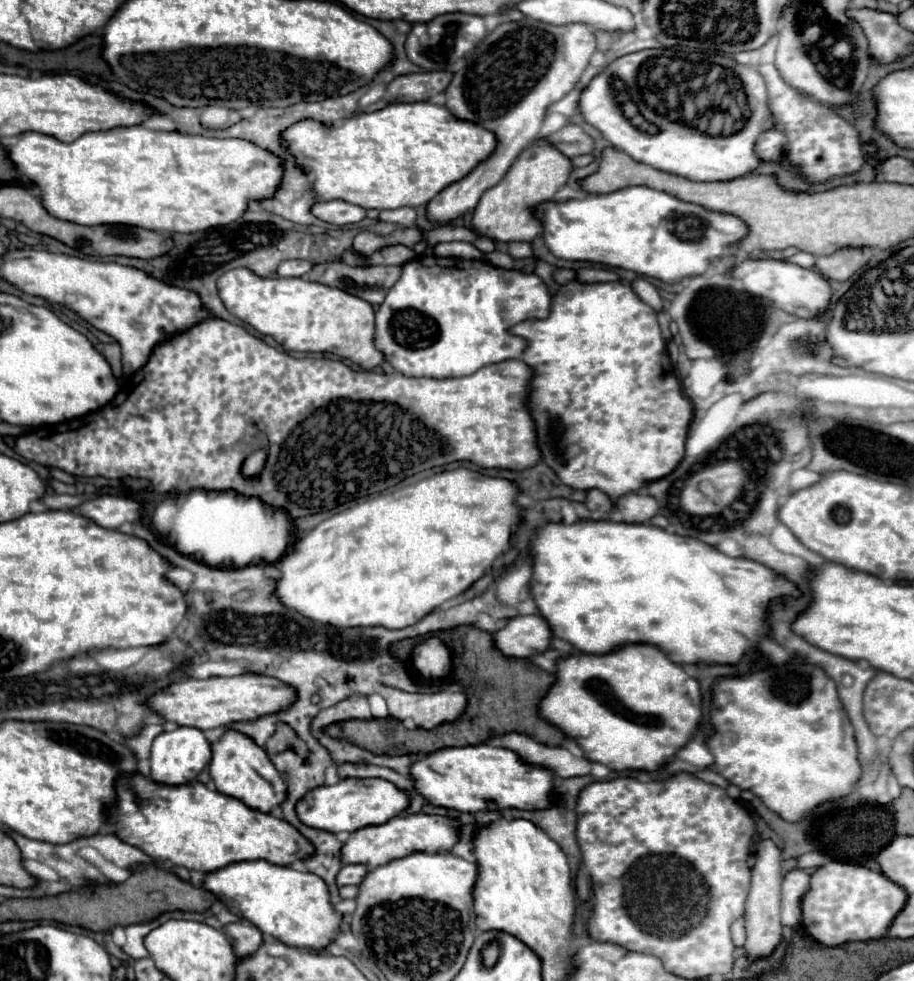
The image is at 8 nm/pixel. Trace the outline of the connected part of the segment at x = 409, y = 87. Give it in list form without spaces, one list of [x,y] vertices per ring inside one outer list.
[[[449,71],[401,75],[393,79],[385,89],[381,105],[389,105],[395,101],[427,101],[433,95],[445,91],[449,81],[451,81]]]

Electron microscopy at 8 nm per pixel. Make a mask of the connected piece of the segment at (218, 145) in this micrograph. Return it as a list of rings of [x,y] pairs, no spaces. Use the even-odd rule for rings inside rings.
[[[143,125],[135,127],[121,127],[121,129],[111,129],[111,131],[99,131],[99,133],[87,133],[79,137],[73,143],[61,143],[55,137],[41,135],[41,133],[21,133],[19,141],[9,149],[9,157],[13,157],[13,163],[17,165],[19,173],[31,179],[39,189],[41,189],[41,199],[45,209],[53,213],[57,219],[73,221],[77,225],[133,225],[133,227],[143,227],[151,231],[169,231],[169,233],[197,233],[201,229],[211,229],[211,227],[221,227],[237,221],[249,207],[251,201],[263,201],[275,197],[275,193],[281,187],[283,179],[283,159],[273,155],[267,149],[261,149],[259,145],[245,141],[245,139],[213,139],[213,137],[203,137],[203,135],[185,135],[185,133],[167,133],[167,131],[153,131]]]

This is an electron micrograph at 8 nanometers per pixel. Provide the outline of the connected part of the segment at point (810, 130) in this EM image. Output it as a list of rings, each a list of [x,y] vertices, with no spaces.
[[[761,65],[759,73],[765,79],[769,93],[767,105],[773,115],[773,127],[763,131],[755,143],[755,153],[761,163],[789,163],[795,169],[795,175],[811,185],[853,175],[863,167],[865,159],[861,153],[859,133],[845,117],[791,89],[781,79],[775,65]]]

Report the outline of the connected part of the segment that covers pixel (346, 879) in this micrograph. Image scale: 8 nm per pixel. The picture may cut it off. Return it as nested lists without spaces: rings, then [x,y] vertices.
[[[343,865],[339,875],[337,875],[337,885],[359,885],[365,875],[369,873],[369,867],[367,865]]]

